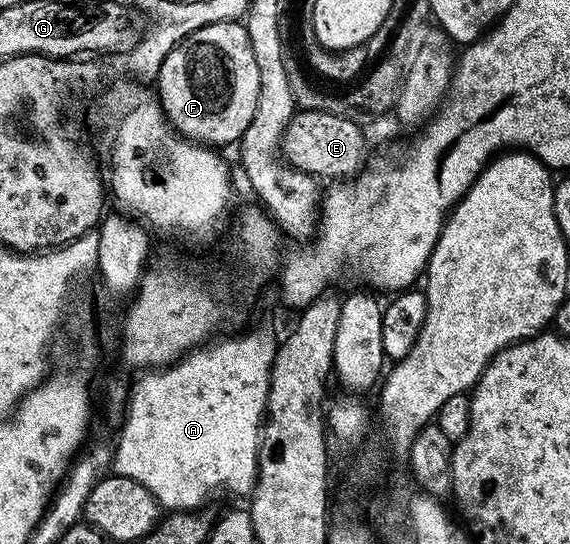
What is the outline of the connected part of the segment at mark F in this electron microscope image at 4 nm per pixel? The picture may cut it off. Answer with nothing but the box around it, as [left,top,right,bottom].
[155,21,259,148]

